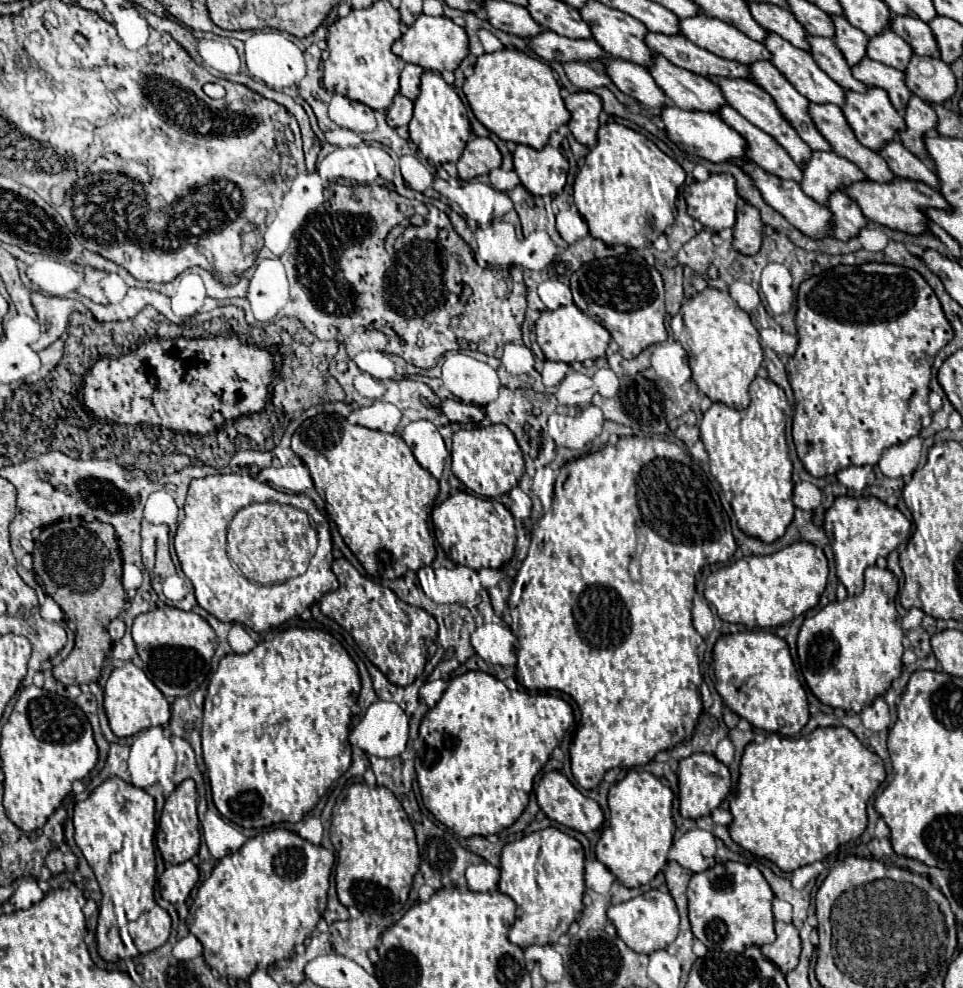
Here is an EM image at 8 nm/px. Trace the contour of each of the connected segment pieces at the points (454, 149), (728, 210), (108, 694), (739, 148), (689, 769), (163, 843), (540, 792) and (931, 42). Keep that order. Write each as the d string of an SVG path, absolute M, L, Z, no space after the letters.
M427 70L421 76L421 94L415 100L415 112L409 122L409 134L419 152L433 164L457 162L471 134L467 108L457 96L455 88L447 84L439 72Z
M711 174L705 182L693 182L685 188L689 216L711 230L733 228L737 198L731 174Z
M125 662L125 666L115 668L105 684L105 714L109 720L109 726L115 736L129 738L145 728L151 726L169 726L169 702L165 696L155 688L155 684L145 676L141 668L137 668L131 662Z
M665 106L661 112L661 118L667 126L669 140L673 140L683 152L687 152L691 156L699 156L699 158L705 158L715 164L733 162L733 160L749 160L747 140L743 140L743 136L739 136L739 132L735 132L731 126L723 124L723 120L719 120L717 114L689 112L689 110L681 110L677 106Z
M703 752L681 760L677 778L679 778L679 812L683 818L693 818L693 820L709 816L725 800L731 788L729 768L721 764L713 754L703 754Z
M193 780L181 782L173 790L173 794L167 798L155 840L157 840L157 848L161 850L163 860L169 864L187 862L191 856L197 854L201 834L199 834L199 820L197 820L197 788Z
M547 772L537 790L537 804L547 814L547 818L587 834L603 824L603 812L599 804L583 796L561 772Z
M893 16L891 30L899 34L905 42L909 42L915 54L939 58L939 46L935 44L935 34L931 32L929 24L925 24L923 20L909 16Z

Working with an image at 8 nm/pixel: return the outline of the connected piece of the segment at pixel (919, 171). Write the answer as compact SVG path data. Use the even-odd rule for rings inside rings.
M899 140L889 142L881 150L881 156L889 164L889 168L895 172L895 176L903 176L907 180L919 180L931 188L939 186L939 178L935 176L935 172L925 162L921 162L915 154L911 154L907 148L903 148Z

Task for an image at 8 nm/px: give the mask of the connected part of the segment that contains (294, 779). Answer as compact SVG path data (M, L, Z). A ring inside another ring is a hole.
M289 628L275 636L273 640L259 642L247 654L227 654L221 662L217 672L211 676L209 692L205 696L205 712L203 712L203 725L201 728L202 755L205 766L209 772L209 784L213 792L215 808L233 824L243 828L269 828L271 824L281 822L299 822L305 812L309 812L319 798L327 792L327 788L347 770L351 764L349 758L349 722L351 722L351 706L357 702L361 690L361 680L355 662L349 658L347 650L327 632L323 630L303 630L303 628Z

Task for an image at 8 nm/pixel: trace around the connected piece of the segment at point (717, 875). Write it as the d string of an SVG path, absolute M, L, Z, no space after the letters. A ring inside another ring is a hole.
M725 862L693 874L687 886L687 898L691 930L707 950L745 952L749 946L765 946L775 940L771 912L773 892L755 866Z

